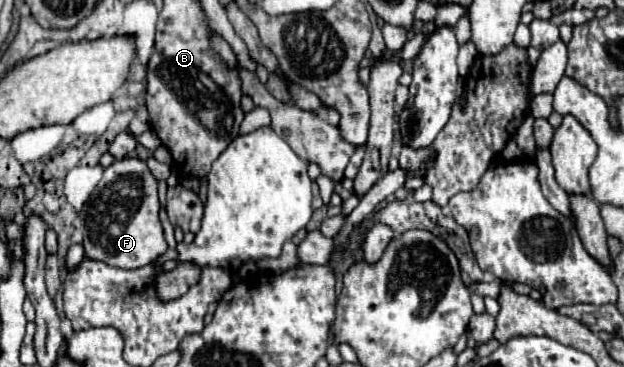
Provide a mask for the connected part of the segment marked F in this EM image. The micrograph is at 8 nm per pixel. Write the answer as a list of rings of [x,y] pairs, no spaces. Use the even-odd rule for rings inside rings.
[[[140,158],[116,160],[104,170],[102,180],[78,216],[78,226],[84,234],[84,256],[122,270],[136,270],[154,262],[168,250],[158,210],[158,182],[150,174],[146,162]]]

